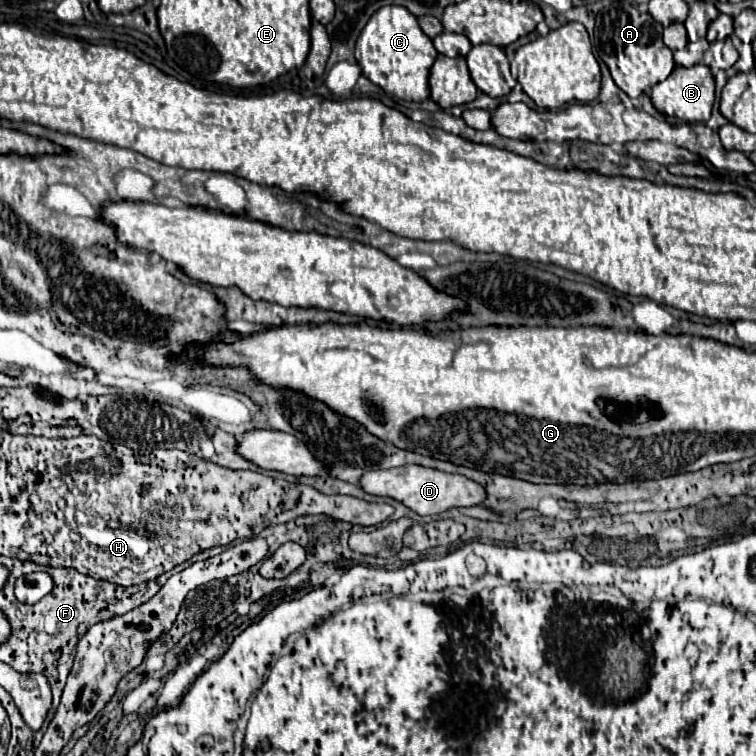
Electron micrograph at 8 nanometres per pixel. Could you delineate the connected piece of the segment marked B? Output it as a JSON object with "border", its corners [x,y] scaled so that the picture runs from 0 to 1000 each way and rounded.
{"border":[[[921,85],[915,90],[894,87],[889,98],[862,116],[862,138],[881,156],[897,156],[905,161],[934,161],[944,138],[944,103],[937,87]]]}

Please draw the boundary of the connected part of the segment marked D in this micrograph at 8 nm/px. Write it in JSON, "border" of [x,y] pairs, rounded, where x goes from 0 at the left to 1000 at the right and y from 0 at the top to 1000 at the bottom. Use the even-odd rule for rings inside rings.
{"border":[[[529,616],[529,619],[516,619],[516,622],[481,624],[474,643],[484,653],[516,656],[556,683],[579,680],[603,669],[627,669],[640,661],[640,648],[635,648],[635,640],[608,627],[593,627],[593,624],[582,624],[582,622],[561,619],[561,616]]]}

